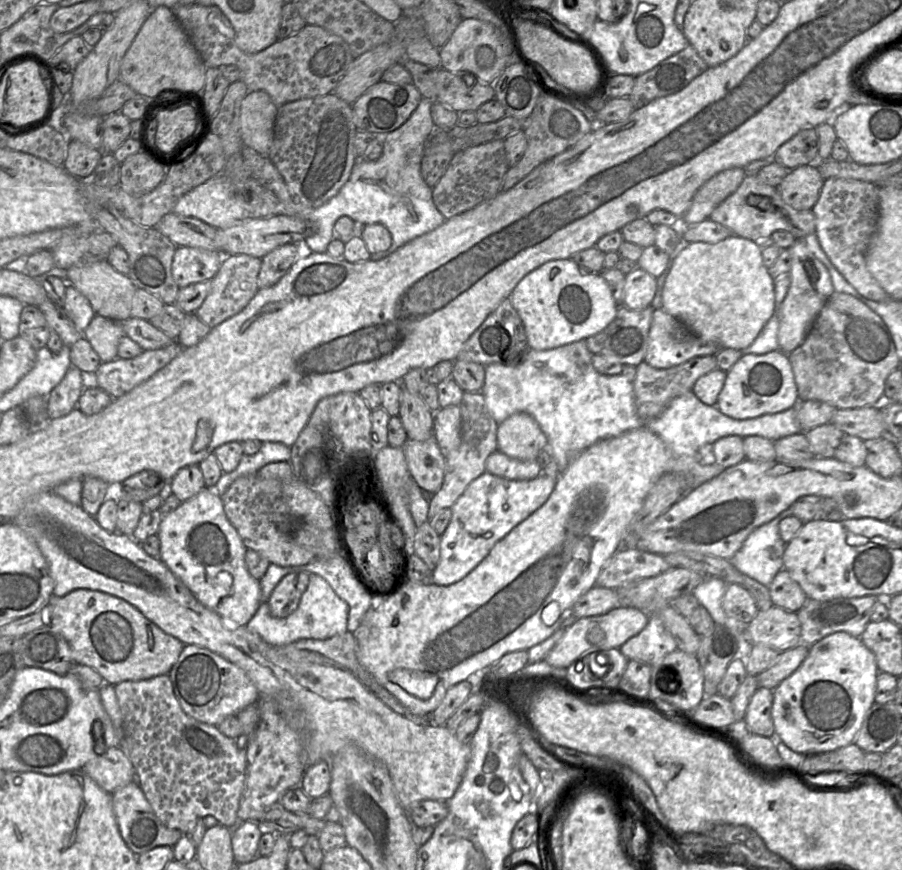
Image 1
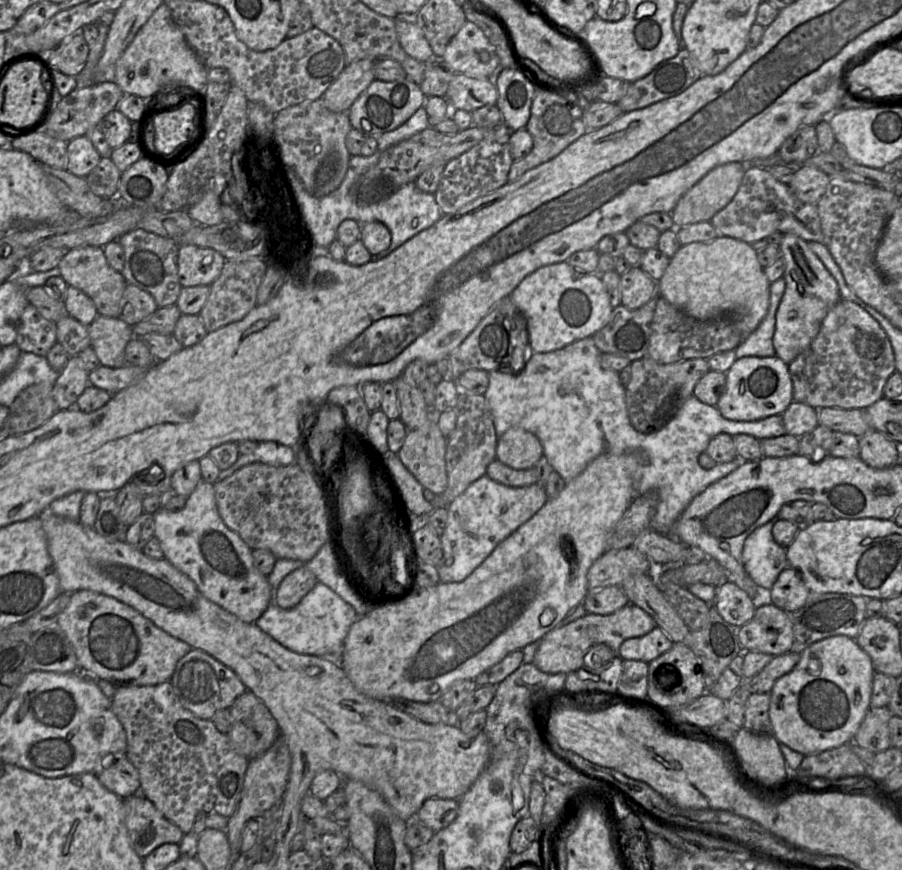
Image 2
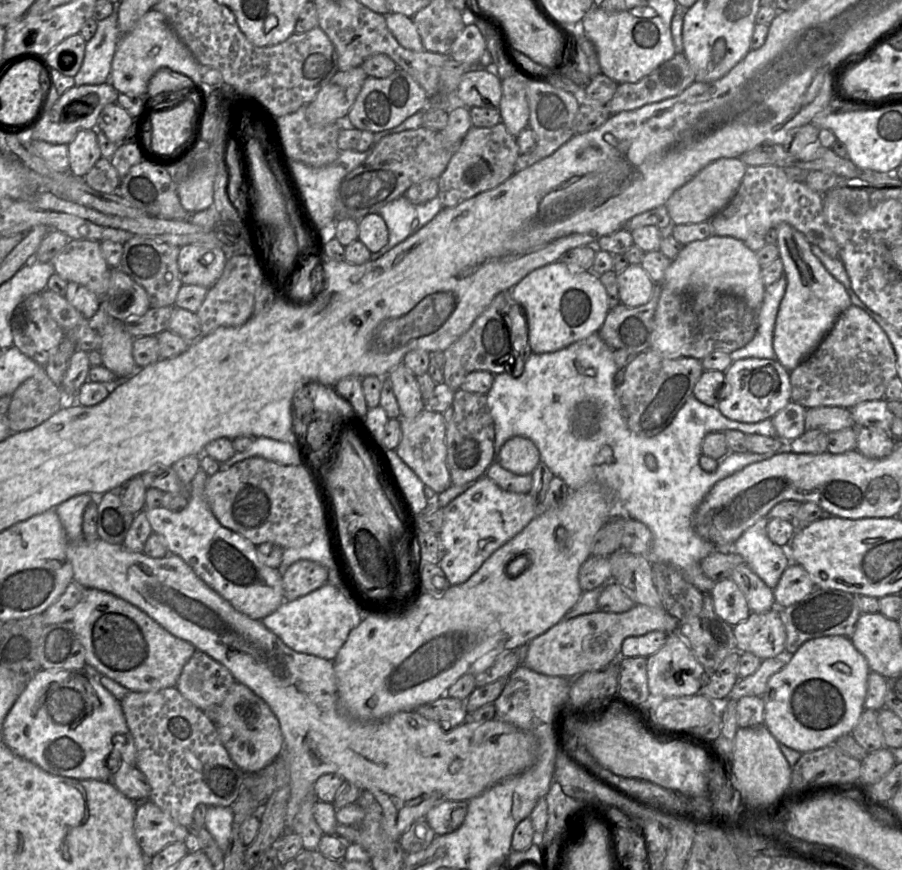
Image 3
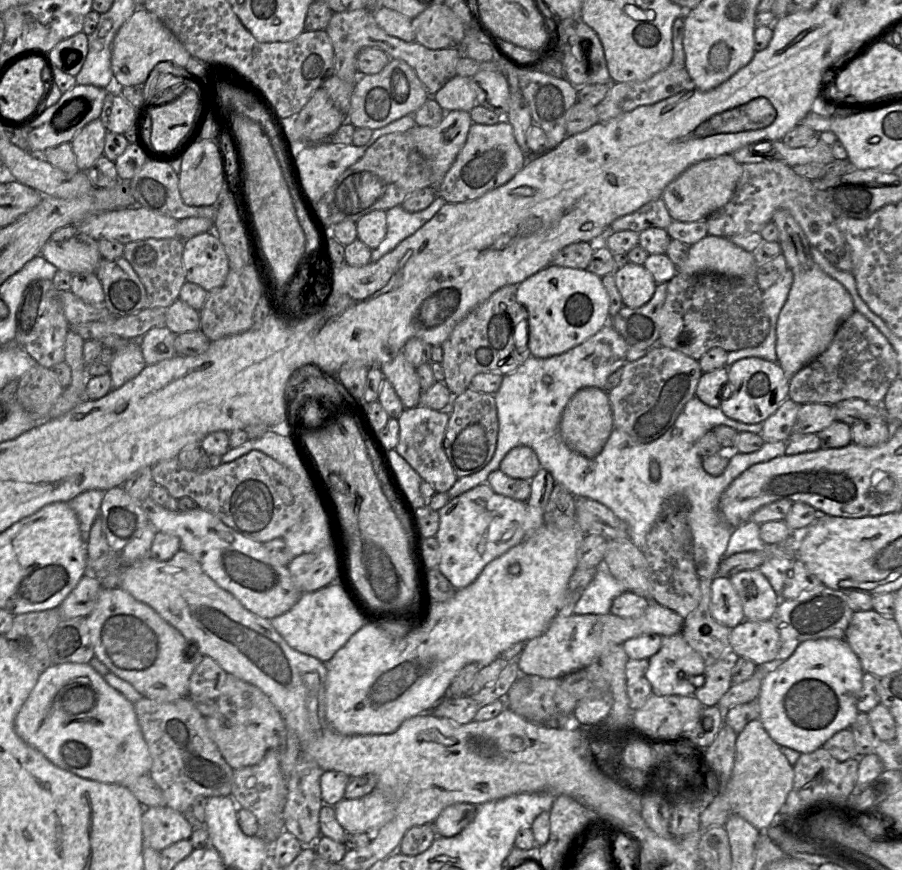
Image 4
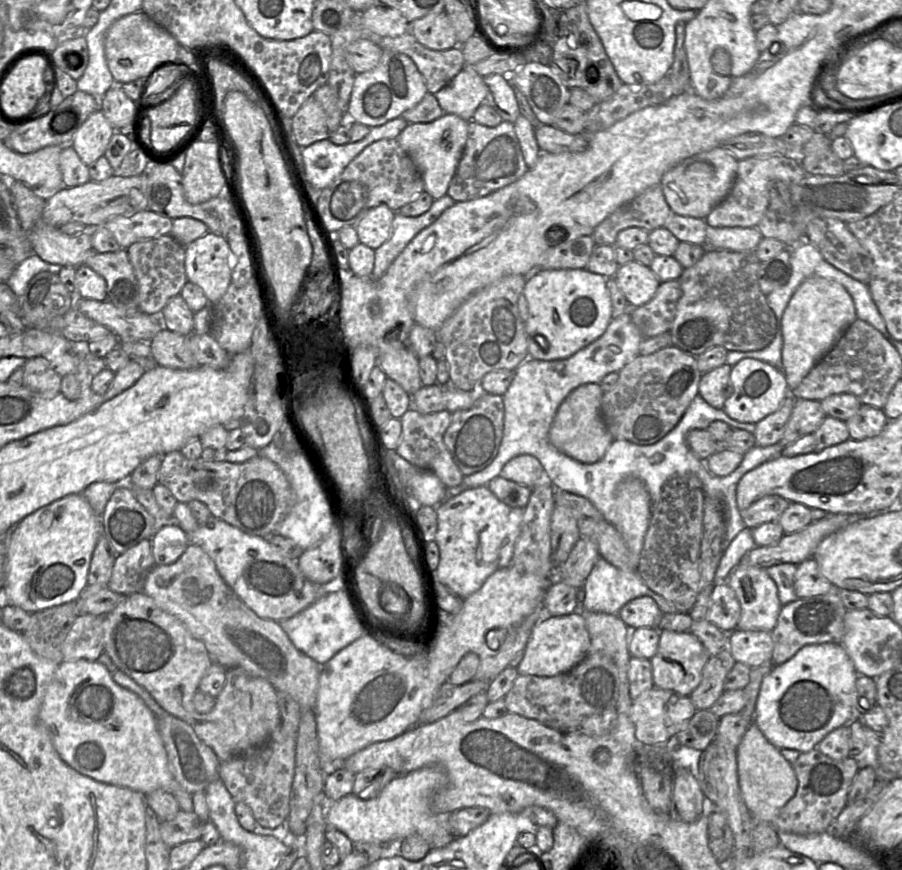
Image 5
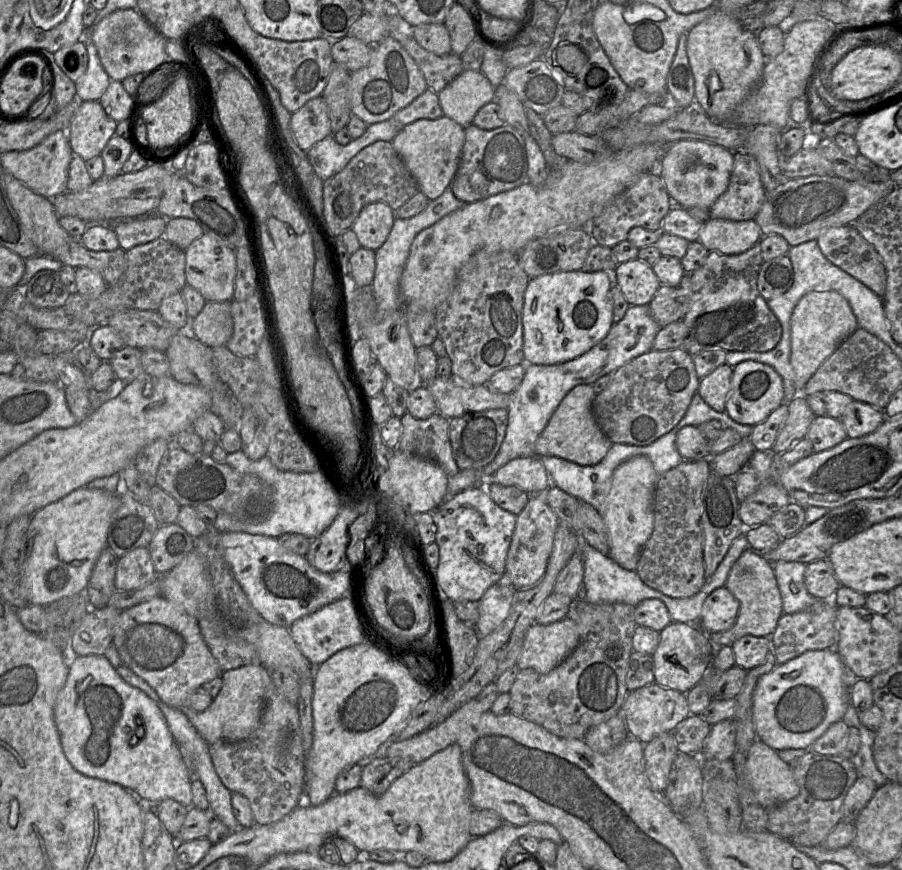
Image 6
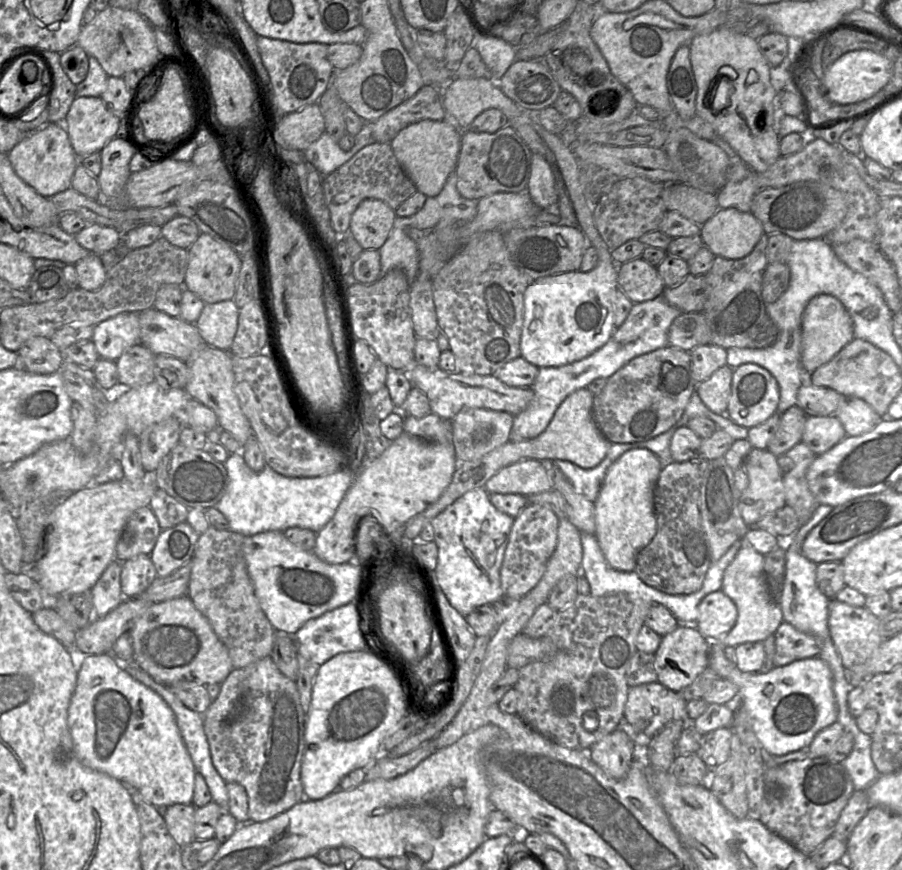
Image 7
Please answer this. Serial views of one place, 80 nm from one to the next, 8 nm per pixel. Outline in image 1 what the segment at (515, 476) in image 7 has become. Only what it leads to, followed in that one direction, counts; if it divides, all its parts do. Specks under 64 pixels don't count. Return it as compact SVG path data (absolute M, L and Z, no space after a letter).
M517 412L497 425L497 450L505 455L529 461L537 459L538 453L547 447L547 438L535 419Z

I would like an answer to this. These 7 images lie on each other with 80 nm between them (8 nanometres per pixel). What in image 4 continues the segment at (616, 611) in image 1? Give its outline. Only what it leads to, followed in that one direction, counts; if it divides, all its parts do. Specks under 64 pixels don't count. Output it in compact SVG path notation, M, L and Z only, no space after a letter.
M651 602L638 617L620 617L607 614L573 614L564 611L558 614L540 636L528 640L516 660L521 675L556 678L585 668L595 662L611 647L623 645L634 637L659 634L662 637L681 634L684 618L676 612Z

